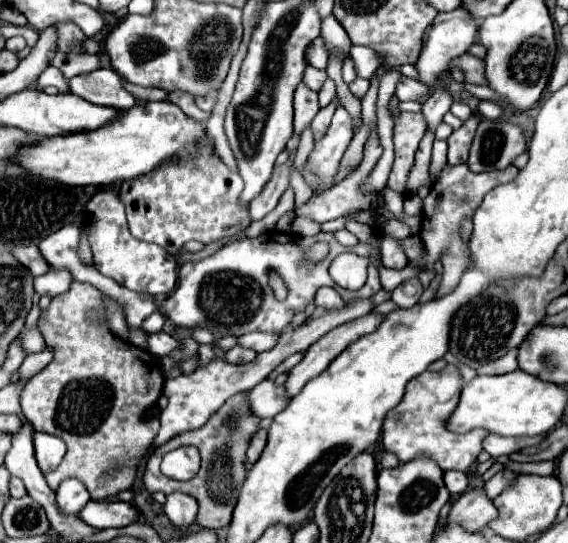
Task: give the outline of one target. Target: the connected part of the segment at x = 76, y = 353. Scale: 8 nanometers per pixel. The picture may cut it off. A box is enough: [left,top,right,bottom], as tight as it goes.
[20,281,164,501]

